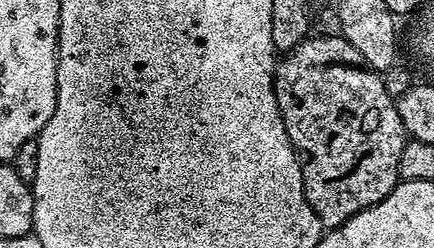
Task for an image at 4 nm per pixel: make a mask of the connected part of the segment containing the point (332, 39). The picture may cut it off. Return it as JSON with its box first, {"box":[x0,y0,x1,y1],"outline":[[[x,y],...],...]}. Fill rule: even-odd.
{"box":[274,34,408,229],"outline":[[[341,34],[318,35],[315,39],[314,37],[315,35],[307,37],[302,43],[296,45],[294,51],[283,54],[277,60],[274,68],[274,92],[280,109],[280,117],[284,121],[284,129],[288,129],[288,137],[298,155],[298,164],[302,167],[302,180],[308,197],[308,205],[312,205],[312,209],[316,213],[316,217],[322,222],[323,228],[329,229],[338,227],[344,221],[348,221],[348,217],[376,205],[384,197],[388,197],[391,189],[398,186],[400,182],[398,166],[400,165],[402,151],[408,142],[408,136],[400,119],[396,99],[390,96],[388,90],[385,89],[383,76],[367,66],[362,54],[349,41],[343,39]]]}

